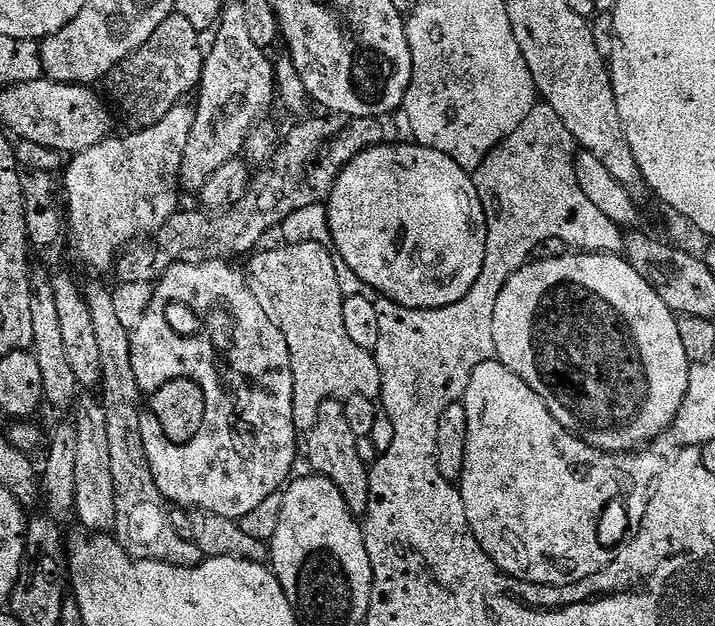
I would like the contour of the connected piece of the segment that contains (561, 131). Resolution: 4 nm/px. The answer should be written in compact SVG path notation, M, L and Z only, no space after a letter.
M540 102L532 109L531 114L474 169L478 198L482 202L482 210L488 223L486 258L482 274L478 274L475 295L491 297L519 268L529 263L531 256L528 255L547 240L557 240L558 243L568 247L565 249L579 250L584 254L613 254L612 252L619 253L623 249L625 233L621 225L611 221L579 188L575 178L577 153L577 142L566 130L563 120L557 116L553 108Z

